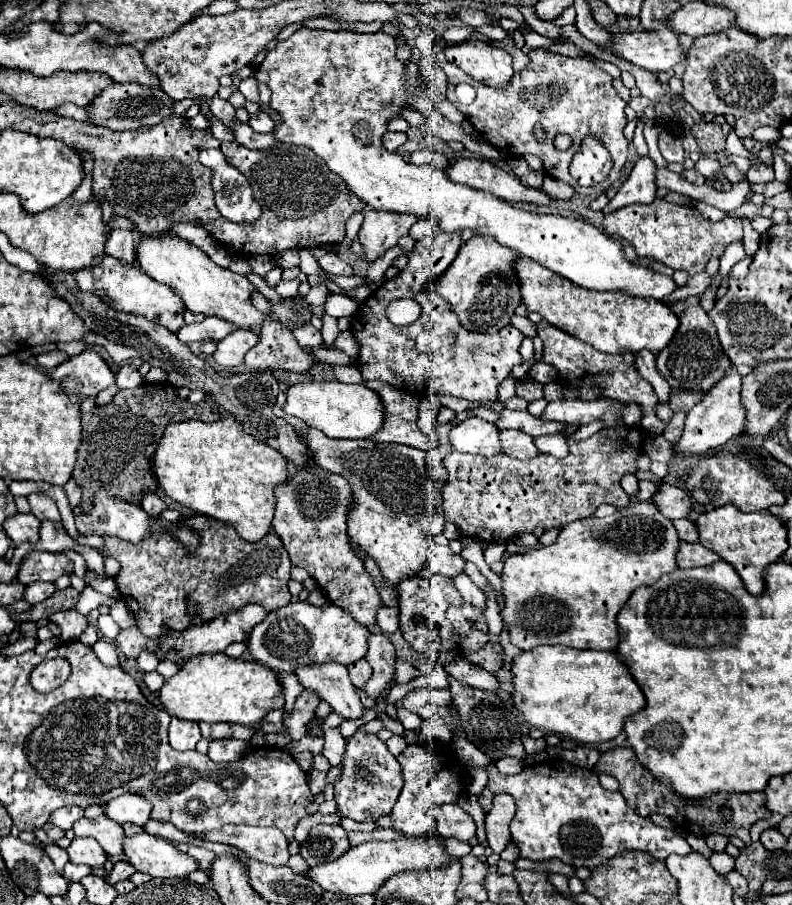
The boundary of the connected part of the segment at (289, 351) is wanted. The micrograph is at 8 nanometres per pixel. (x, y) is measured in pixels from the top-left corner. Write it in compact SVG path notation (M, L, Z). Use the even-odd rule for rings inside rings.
M266 320L260 330L260 342L246 354L244 364L258 370L290 370L290 372L308 372L312 358L304 354L290 330L282 324Z

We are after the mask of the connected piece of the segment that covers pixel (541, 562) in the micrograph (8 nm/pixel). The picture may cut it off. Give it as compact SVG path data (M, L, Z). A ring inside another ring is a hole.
M632 502L626 508L606 518L584 518L566 524L560 530L556 542L546 548L528 550L524 554L512 554L504 560L500 572L504 610L500 612L504 626L508 628L510 642L520 650L532 650L542 644L590 648L590 650L614 650L618 646L616 616L632 596L634 588L654 584L662 574L678 568L676 552L680 538L670 520L662 518L658 508L650 502Z

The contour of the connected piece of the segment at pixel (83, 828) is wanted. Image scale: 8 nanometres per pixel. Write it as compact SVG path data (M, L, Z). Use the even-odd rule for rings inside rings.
M100 816L96 820L80 818L72 826L76 836L92 836L100 842L100 846L106 850L108 856L118 856L122 852L122 836L124 830L118 822L110 820L108 816Z

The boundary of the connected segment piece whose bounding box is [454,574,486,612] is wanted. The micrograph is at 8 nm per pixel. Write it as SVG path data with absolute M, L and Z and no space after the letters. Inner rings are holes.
M458 574L458 576L454 576L454 586L456 586L456 590L460 592L460 596L466 600L466 602L470 602L470 604L474 604L476 608L480 608L482 612L484 612L484 608L486 608L486 596L484 596L484 592L466 576L466 574Z

